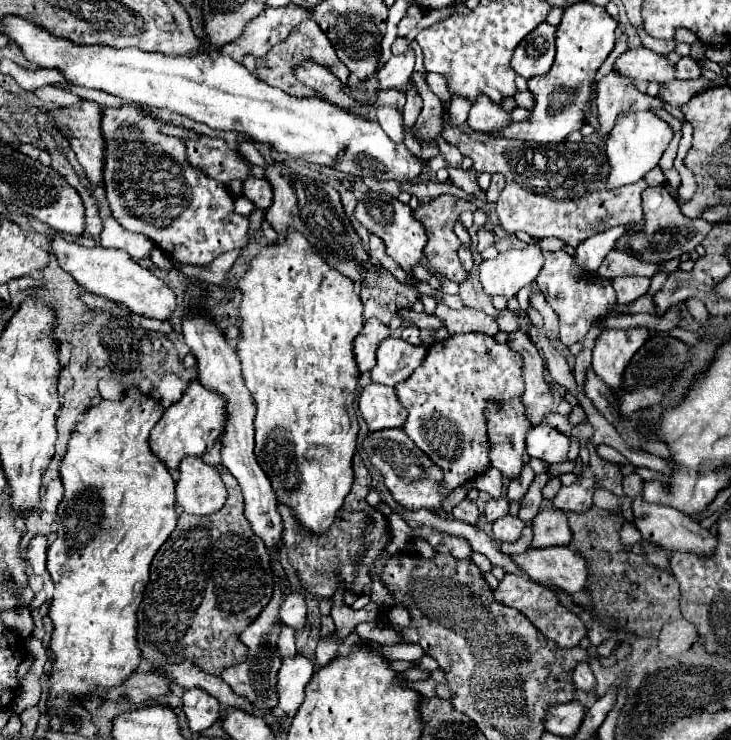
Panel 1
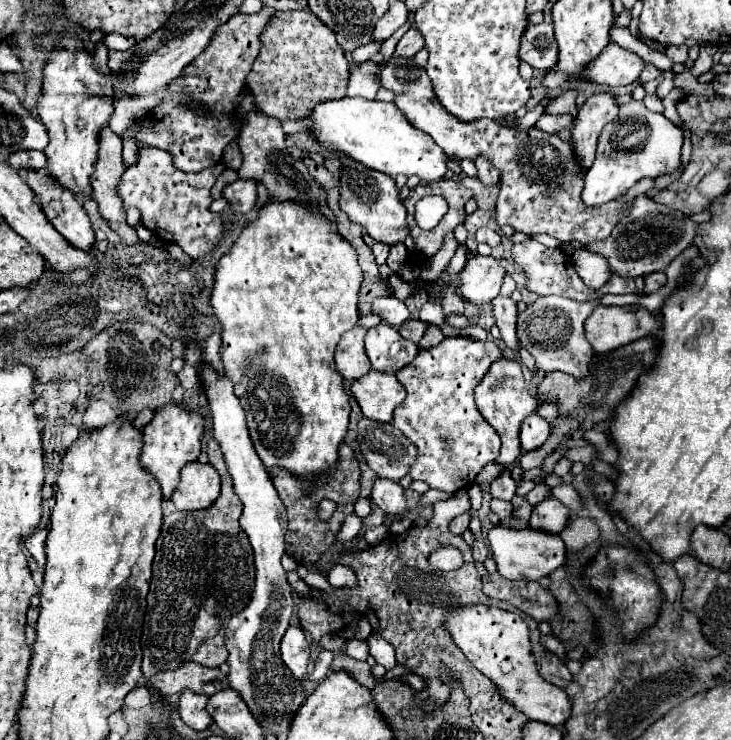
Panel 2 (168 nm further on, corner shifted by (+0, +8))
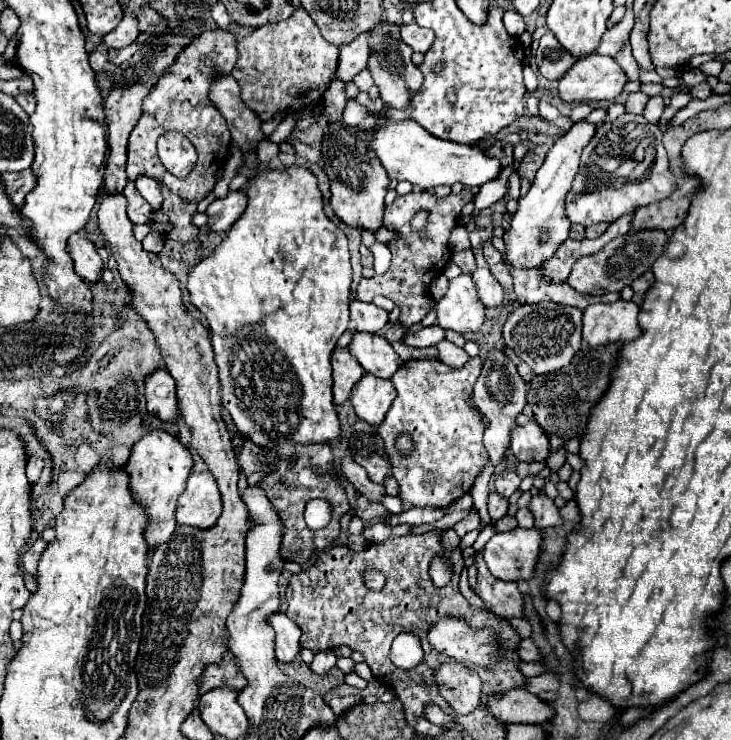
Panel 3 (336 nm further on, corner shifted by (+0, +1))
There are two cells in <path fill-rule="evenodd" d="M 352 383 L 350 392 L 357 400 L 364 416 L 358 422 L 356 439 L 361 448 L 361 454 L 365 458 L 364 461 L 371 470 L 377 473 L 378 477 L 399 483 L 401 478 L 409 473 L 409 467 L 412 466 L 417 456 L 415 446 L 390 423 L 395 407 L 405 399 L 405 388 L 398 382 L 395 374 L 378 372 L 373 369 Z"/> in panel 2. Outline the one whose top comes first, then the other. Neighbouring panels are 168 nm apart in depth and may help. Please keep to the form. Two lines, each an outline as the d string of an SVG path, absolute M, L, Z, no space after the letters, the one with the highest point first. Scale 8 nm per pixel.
M372 369L352 383L350 392L368 420L390 423L395 407L405 399L405 388L395 374Z
M364 418L357 425L357 442L366 464L378 477L398 482L409 473L417 449L391 423Z

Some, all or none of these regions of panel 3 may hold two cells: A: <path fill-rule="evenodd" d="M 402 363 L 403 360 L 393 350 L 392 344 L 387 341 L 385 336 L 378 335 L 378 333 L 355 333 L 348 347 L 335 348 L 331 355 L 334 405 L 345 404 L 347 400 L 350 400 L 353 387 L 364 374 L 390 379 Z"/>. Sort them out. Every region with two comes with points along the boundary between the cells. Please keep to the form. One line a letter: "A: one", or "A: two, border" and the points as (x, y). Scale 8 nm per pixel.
A: two, border (348, 347), (348, 350), (365, 373)

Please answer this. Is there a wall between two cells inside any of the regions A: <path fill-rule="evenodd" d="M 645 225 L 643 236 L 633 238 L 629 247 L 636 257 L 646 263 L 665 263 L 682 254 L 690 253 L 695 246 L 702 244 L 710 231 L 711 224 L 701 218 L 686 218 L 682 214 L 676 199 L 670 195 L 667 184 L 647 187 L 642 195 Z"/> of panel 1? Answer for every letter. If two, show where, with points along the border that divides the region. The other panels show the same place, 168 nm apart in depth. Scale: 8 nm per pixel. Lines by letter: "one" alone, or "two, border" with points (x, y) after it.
A: one

